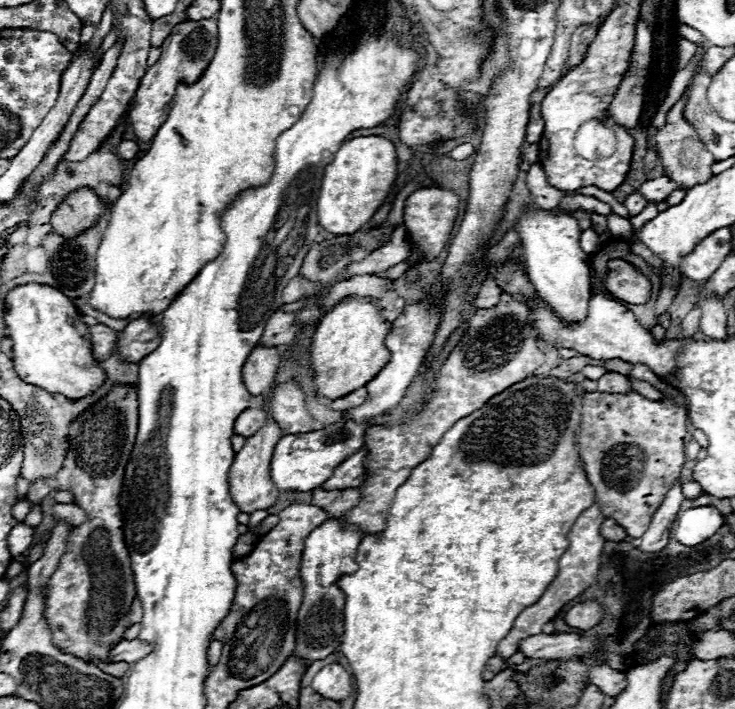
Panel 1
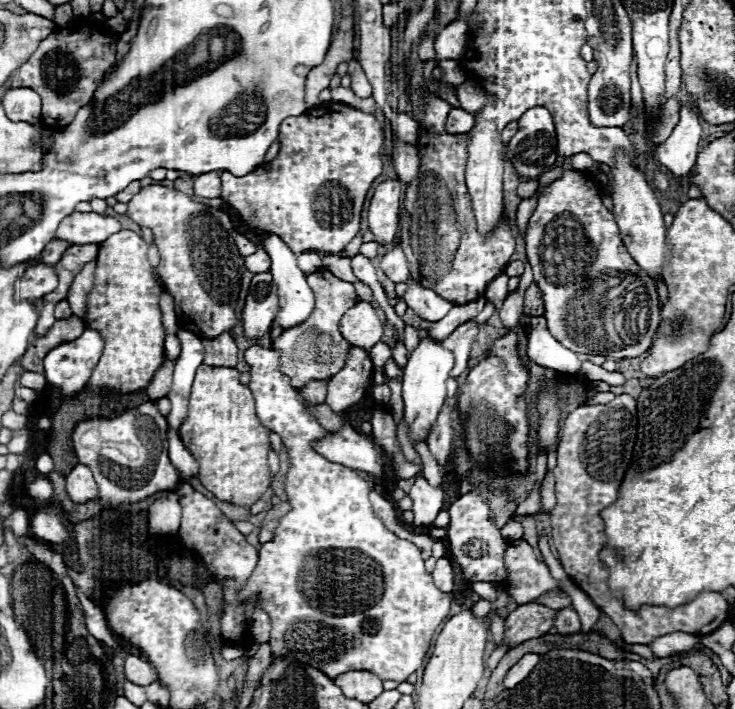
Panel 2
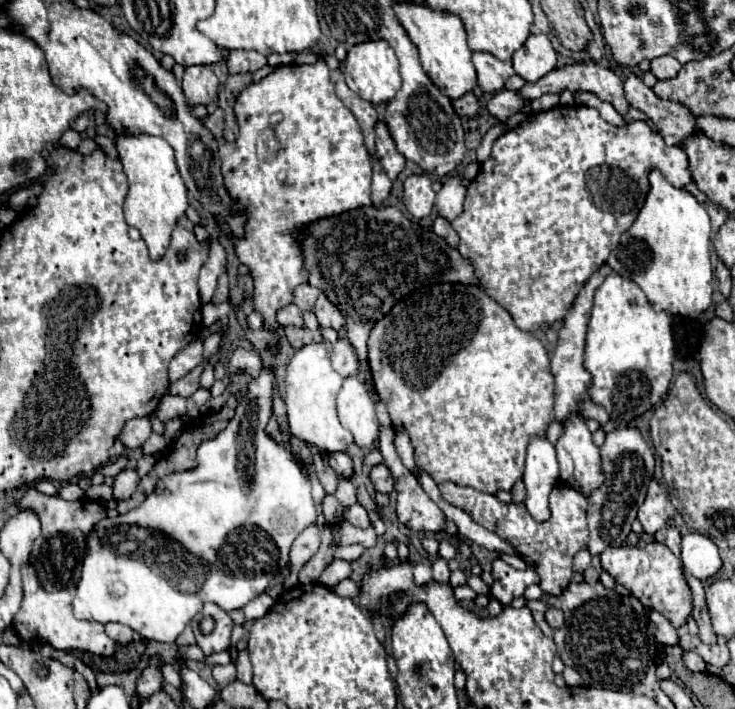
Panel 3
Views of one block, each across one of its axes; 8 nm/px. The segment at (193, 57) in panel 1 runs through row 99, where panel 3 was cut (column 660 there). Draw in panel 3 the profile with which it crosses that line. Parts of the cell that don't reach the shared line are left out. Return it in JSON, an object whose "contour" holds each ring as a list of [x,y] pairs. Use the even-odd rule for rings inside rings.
{"contour":[[[556,106],[556,108],[548,110],[548,112],[528,114],[528,118],[520,126],[504,132],[494,142],[490,158],[480,166],[478,176],[468,186],[468,194],[466,194],[466,202],[464,202],[464,212],[456,220],[452,220],[452,226],[454,226],[454,230],[460,236],[458,252],[472,262],[474,274],[478,276],[478,282],[480,282],[480,288],[486,290],[486,294],[490,294],[504,310],[510,312],[510,316],[514,318],[514,324],[520,330],[534,332],[542,324],[554,324],[554,322],[562,320],[562,316],[570,308],[572,300],[576,298],[576,294],[580,292],[584,282],[602,264],[606,264],[610,252],[620,242],[620,234],[626,232],[632,226],[634,218],[638,216],[638,210],[642,208],[642,202],[646,200],[646,194],[650,192],[648,174],[654,168],[658,168],[662,172],[662,176],[672,182],[672,186],[686,188],[692,182],[690,162],[686,158],[686,152],[680,146],[666,146],[662,136],[658,132],[654,132],[646,122],[632,122],[632,124],[626,124],[622,128],[616,128],[616,126],[608,124],[606,120],[602,120],[596,108],[588,108],[588,106]]]}

